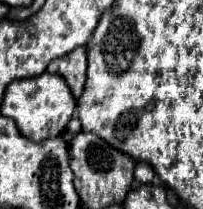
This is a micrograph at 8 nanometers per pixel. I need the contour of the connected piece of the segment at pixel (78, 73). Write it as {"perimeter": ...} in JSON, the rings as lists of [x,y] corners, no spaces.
{"perimeter":[[[76,48],[60,60],[58,74],[66,80],[72,94],[80,98],[86,82],[86,48]]]}

